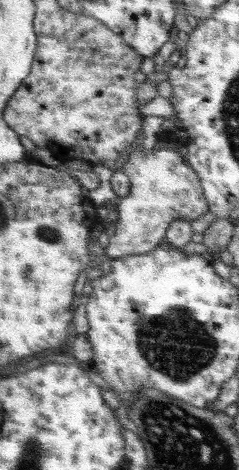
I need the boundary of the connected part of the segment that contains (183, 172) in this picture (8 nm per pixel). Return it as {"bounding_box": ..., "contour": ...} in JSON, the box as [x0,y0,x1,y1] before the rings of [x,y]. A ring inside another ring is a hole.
{"bounding_box":[104,139,208,259],"contour":[[[159,139],[151,151],[144,148],[131,150],[122,168],[129,177],[130,191],[115,208],[118,220],[115,222],[115,233],[109,237],[110,243],[104,248],[105,256],[119,259],[151,252],[165,240],[167,228],[173,219],[192,222],[208,212],[196,172],[175,147],[181,145],[174,141],[173,147],[166,146],[165,141]]]}

